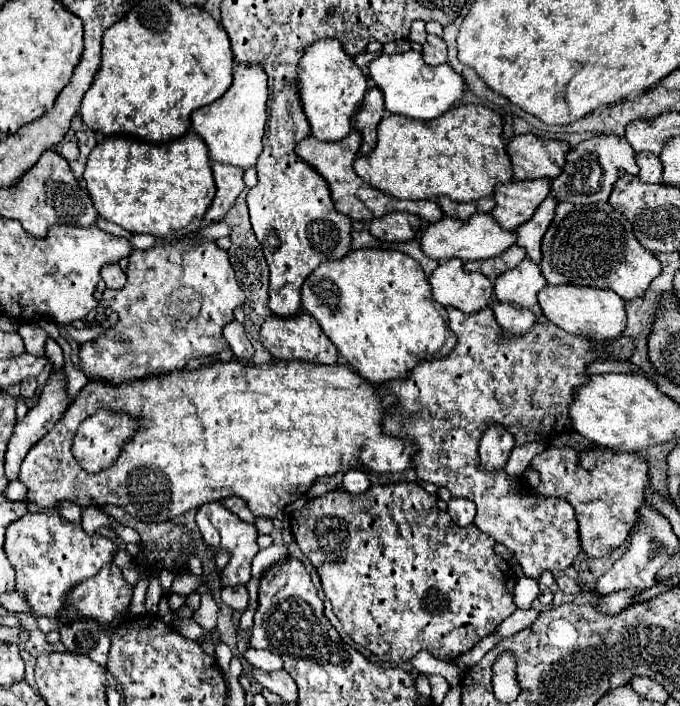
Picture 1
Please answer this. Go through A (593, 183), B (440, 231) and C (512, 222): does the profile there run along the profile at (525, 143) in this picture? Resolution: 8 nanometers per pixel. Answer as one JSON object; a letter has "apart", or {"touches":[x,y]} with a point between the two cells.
{"A":{"touches":[564,164]},"B":"apart","C":{"touches":[532,180]}}

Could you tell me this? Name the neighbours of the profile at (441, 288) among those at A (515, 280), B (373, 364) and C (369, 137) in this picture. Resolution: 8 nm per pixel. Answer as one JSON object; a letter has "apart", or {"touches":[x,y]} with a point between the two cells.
{"A":{"touches":[493,289]},"B":{"touches":[432,295]},"C":"apart"}

